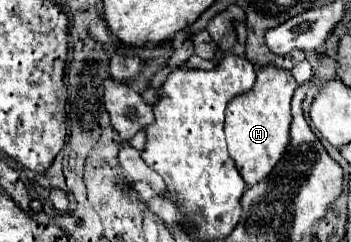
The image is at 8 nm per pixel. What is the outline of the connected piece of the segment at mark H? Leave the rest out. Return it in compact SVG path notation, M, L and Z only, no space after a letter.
M266 65L258 69L256 83L250 91L236 95L226 109L226 141L230 157L236 161L236 167L246 181L246 185L258 183L262 177L270 175L274 165L280 161L286 145L290 141L290 101L298 83L290 71Z

